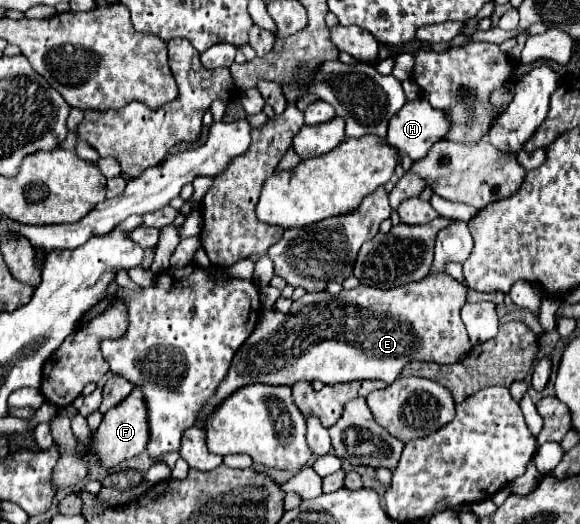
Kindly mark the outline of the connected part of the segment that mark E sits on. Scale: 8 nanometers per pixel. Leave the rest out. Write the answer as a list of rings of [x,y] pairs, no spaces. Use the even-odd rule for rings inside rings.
[[[436,272],[428,274],[424,280],[404,284],[392,290],[358,286],[352,290],[342,290],[338,298],[326,292],[310,292],[296,300],[286,314],[276,310],[264,310],[250,338],[236,352],[226,380],[220,384],[214,398],[206,402],[200,420],[204,420],[234,390],[252,382],[292,386],[296,380],[322,380],[324,384],[352,380],[384,380],[386,384],[392,384],[400,376],[402,368],[414,360],[456,364],[472,348],[468,332],[460,320],[460,306],[466,302],[466,294],[468,286],[464,282],[458,282],[444,272]]]

